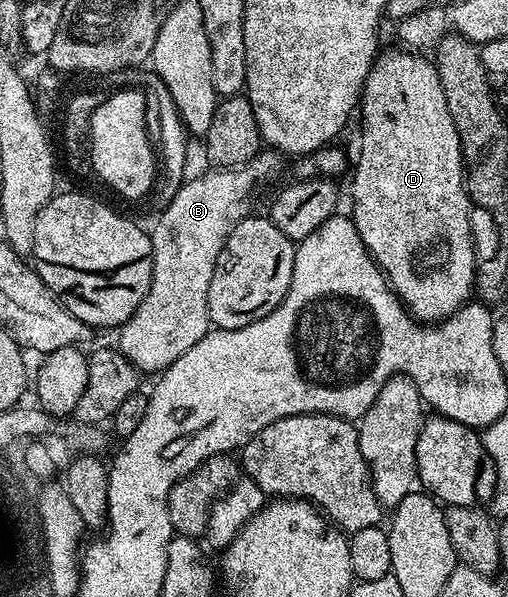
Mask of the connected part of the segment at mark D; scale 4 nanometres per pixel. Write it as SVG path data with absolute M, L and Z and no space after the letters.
M412 49L400 51L381 50L372 61L372 68L360 92L358 119L364 132L360 135L360 164L351 172L352 175L352 224L358 229L358 237L362 237L364 248L372 254L372 260L384 270L384 275L392 285L401 303L408 308L408 314L424 325L432 325L443 321L459 311L474 295L474 284L478 270L476 247L472 244L472 223L468 220L470 200L468 188L464 185L464 154L458 141L458 129L454 129L454 117L450 117L450 109L446 105L446 93L442 93L442 81L438 81L438 69L431 58L423 59L423 54Z

